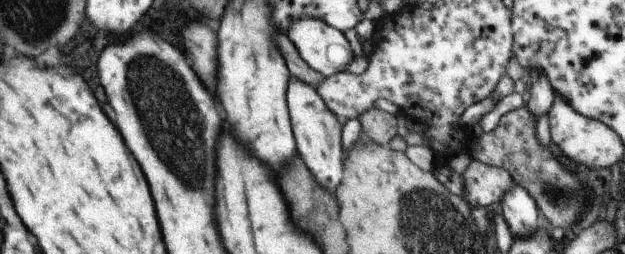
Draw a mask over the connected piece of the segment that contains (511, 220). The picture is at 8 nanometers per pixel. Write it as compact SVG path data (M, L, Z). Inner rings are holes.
M516 182L503 193L501 216L512 237L527 237L539 229L537 223L537 205L521 184Z

